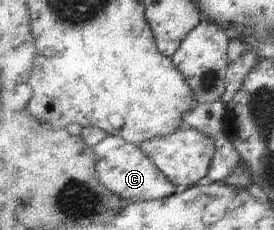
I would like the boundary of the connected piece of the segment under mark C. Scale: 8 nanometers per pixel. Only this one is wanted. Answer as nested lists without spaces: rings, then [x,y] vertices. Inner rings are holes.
[[[108,135],[100,143],[94,146],[97,157],[96,174],[97,178],[116,195],[122,199],[132,202],[145,202],[148,200],[159,200],[180,194],[186,191],[179,187],[169,176],[165,174],[154,163],[154,160],[146,155],[145,151],[138,144],[127,142],[118,136]]]

